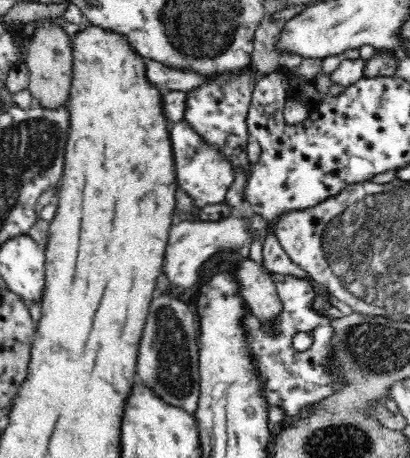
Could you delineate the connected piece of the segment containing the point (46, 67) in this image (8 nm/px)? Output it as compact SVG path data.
M43 21L40 28L34 29L27 45L26 66L29 69L29 91L36 103L45 109L59 109L68 103L72 81L73 48L63 28L51 21Z

